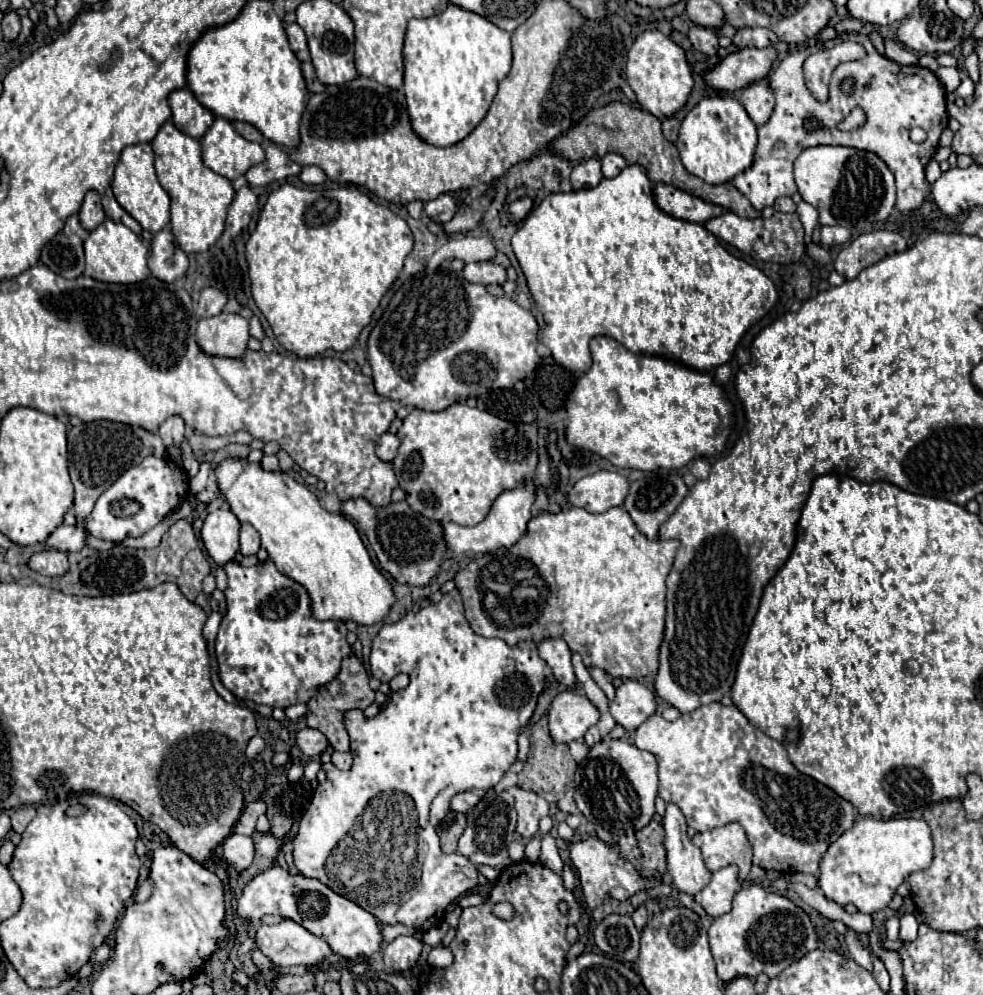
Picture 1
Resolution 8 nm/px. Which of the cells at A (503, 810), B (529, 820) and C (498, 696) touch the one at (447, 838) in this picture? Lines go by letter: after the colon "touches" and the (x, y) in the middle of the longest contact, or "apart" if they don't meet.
A: touches (462, 832)
B: apart
C: touches (439, 837)

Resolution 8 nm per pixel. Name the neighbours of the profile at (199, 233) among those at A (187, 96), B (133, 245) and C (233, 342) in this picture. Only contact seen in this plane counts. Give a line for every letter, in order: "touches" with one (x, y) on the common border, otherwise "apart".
A: touches (183, 131)
B: apart
C: apart

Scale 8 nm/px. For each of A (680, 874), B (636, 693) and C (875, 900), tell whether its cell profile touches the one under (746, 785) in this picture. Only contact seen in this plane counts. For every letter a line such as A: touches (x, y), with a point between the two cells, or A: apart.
A: touches (680, 811)
B: touches (644, 721)
C: touches (834, 841)

